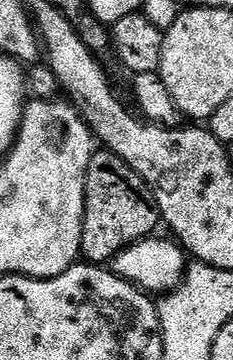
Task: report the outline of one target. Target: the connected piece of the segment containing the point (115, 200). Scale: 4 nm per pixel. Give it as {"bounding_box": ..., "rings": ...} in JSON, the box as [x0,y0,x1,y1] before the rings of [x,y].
{"bounding_box":[81,151,162,265],"rings":[[[98,151],[89,163],[85,179],[85,217],[81,235],[81,256],[88,263],[108,265],[125,248],[148,240],[162,223],[161,211],[149,184],[114,152]]]}

